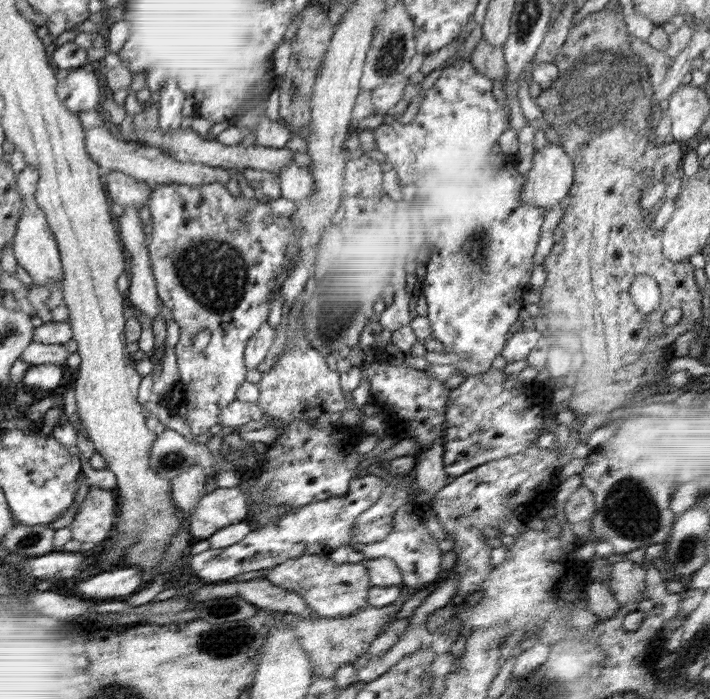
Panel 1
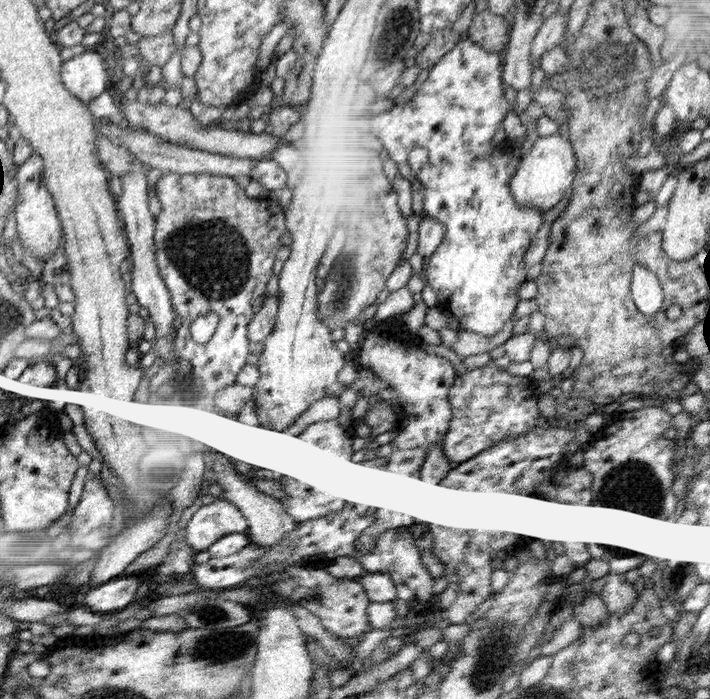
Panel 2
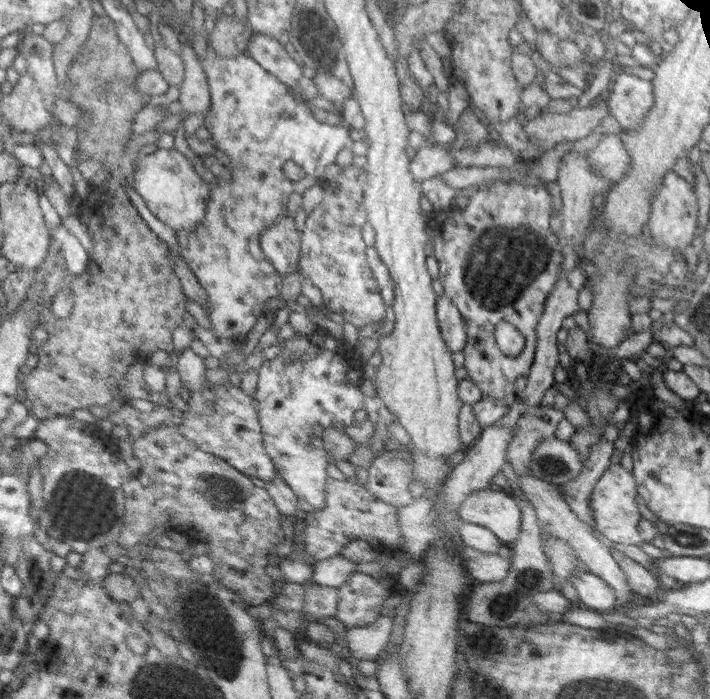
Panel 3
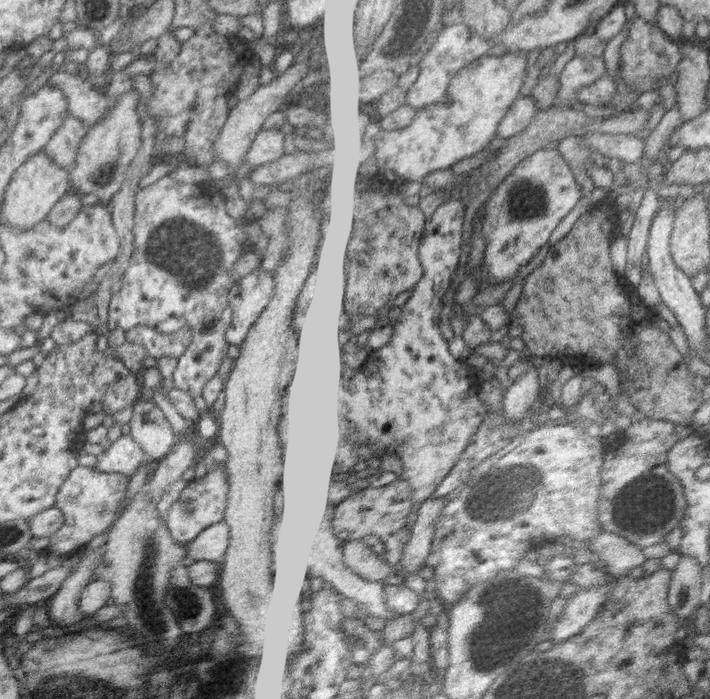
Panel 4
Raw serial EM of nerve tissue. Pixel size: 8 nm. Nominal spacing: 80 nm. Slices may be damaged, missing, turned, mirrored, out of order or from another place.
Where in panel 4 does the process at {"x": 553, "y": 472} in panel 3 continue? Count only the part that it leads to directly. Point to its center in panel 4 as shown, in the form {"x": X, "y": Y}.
{"x": 126, "y": 456}

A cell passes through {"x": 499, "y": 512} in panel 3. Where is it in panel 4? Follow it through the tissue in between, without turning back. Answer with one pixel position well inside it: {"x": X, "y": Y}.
{"x": 203, "y": 503}

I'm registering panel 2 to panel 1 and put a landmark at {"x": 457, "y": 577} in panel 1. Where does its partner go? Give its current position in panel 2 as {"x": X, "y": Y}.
{"x": 453, "y": 597}

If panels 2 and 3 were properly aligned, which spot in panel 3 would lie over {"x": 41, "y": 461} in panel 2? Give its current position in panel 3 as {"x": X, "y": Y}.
{"x": 667, "y": 457}

